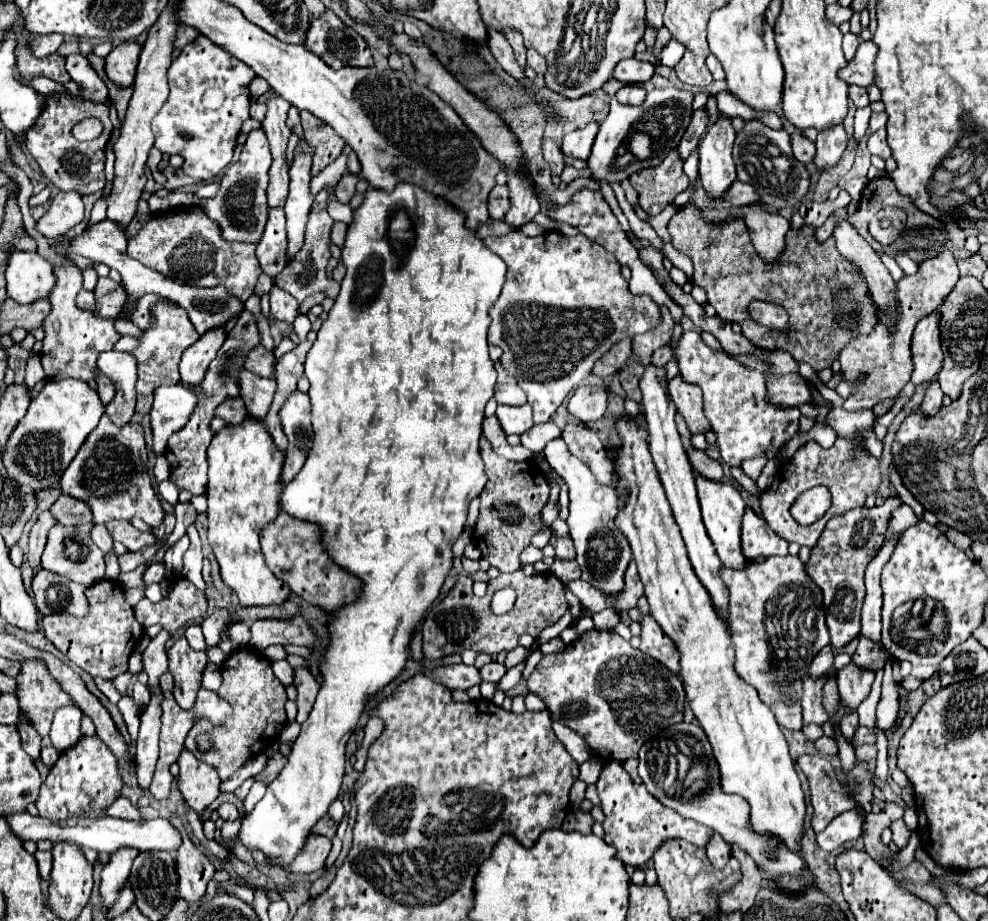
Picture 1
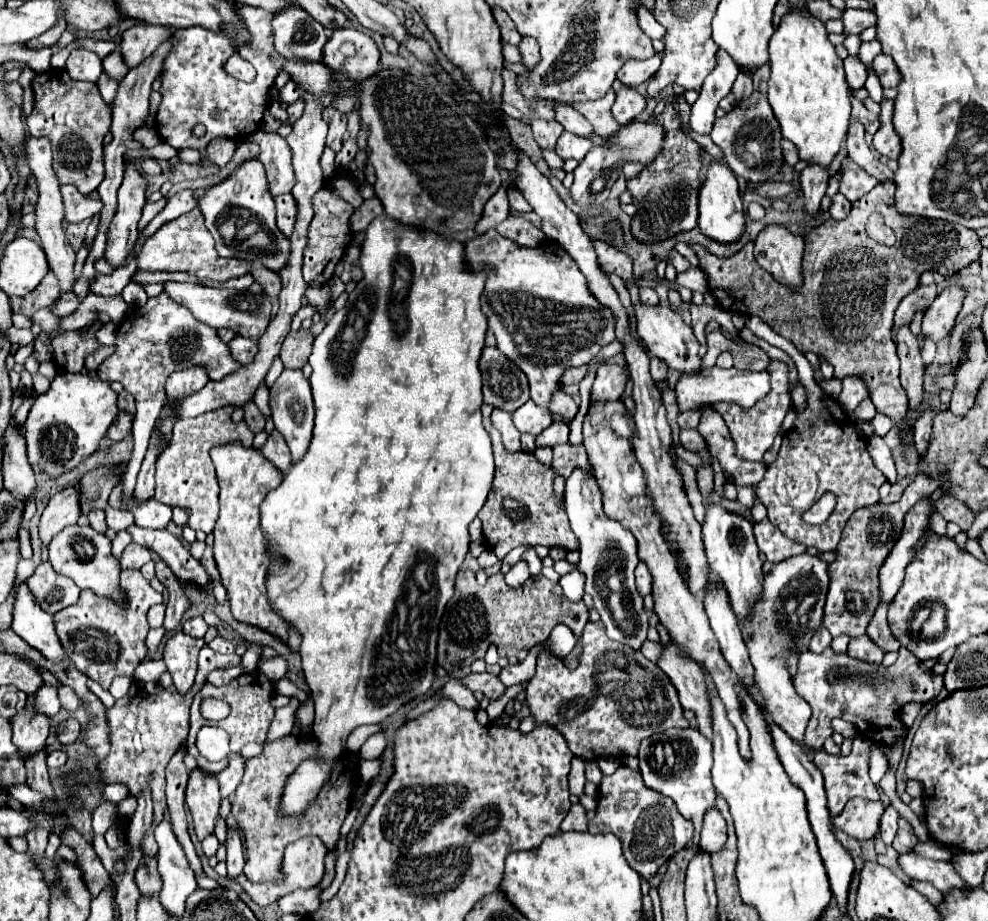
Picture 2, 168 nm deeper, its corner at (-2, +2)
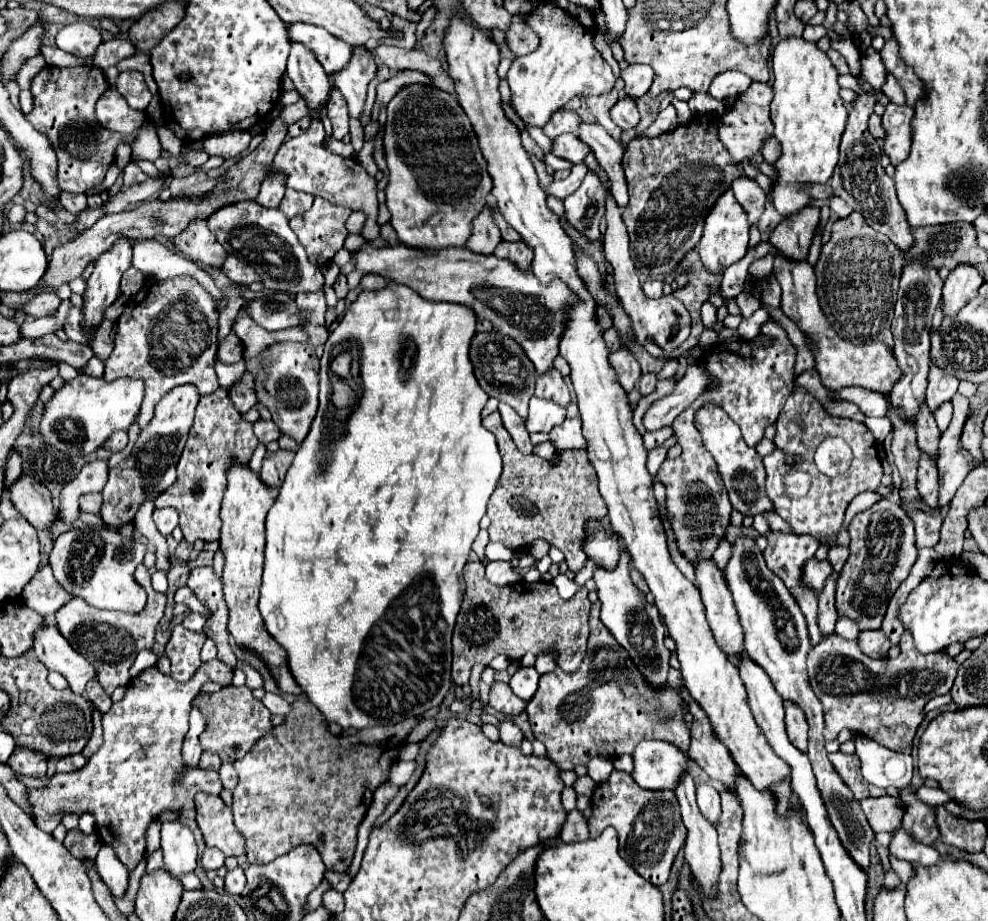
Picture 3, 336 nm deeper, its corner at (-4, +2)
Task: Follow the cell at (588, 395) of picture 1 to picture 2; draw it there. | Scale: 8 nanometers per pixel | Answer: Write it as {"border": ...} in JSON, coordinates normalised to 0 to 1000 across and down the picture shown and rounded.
{"border":[[[611,393],[605,400],[601,419],[599,419],[599,436],[603,434],[626,434],[634,421],[636,402],[626,395]]]}

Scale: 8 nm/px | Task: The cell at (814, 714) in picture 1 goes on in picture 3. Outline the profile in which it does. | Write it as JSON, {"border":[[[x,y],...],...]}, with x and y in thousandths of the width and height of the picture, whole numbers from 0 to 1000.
{"border":[[[915,686],[913,695],[911,695],[911,712],[905,717],[883,717],[868,706],[866,695],[854,695],[846,688],[836,691],[830,699],[826,699],[818,708],[820,743],[822,743],[824,754],[828,756],[828,760],[834,767],[834,784],[836,784],[834,801],[846,803],[848,795],[852,790],[858,790],[866,797],[874,797],[874,799],[887,803],[889,808],[893,808],[901,814],[915,817],[915,819],[921,819],[921,814],[923,814],[923,801],[935,780],[935,775],[933,775],[935,764],[945,756],[962,751],[964,740],[968,736],[968,727],[970,727],[970,721],[955,706],[945,708],[945,710],[927,708],[921,686]]]}

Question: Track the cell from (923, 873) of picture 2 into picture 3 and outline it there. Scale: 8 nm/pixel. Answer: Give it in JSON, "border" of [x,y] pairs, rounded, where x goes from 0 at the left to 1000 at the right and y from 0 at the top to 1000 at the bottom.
{"border":[[[909,899],[907,908],[901,914],[901,927],[909,934],[917,934],[921,938],[931,940],[947,940],[947,936],[951,934],[951,927],[943,919],[925,914],[913,899]]]}

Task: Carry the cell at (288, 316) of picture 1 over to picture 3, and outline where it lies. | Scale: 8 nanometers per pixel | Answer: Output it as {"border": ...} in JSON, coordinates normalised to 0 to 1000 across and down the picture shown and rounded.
{"border":[[[231,278],[225,287],[225,295],[235,304],[235,306],[241,306],[241,308],[255,308],[255,306],[263,306],[263,300],[259,298],[259,293],[255,293],[251,287],[239,282],[237,278]]]}

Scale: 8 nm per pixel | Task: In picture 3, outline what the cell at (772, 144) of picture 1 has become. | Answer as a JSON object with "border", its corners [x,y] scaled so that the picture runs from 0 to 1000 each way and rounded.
{"border":[[[761,89],[759,96],[745,106],[745,111],[737,117],[737,122],[731,126],[727,137],[729,154],[735,159],[743,176],[751,178],[755,172],[759,174],[765,165],[771,163],[773,154],[783,148],[783,135],[779,130],[779,111],[781,111],[781,96],[777,91]]]}

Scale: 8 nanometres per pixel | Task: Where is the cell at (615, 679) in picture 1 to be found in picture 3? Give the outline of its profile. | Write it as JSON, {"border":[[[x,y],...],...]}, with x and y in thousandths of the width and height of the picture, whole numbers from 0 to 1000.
{"border":[[[607,654],[599,656],[597,664],[597,693],[595,693],[595,710],[589,719],[589,723],[573,732],[567,725],[561,730],[555,730],[547,734],[547,743],[543,754],[532,767],[538,795],[540,799],[551,806],[555,821],[569,834],[569,836],[581,836],[583,832],[595,830],[601,821],[630,821],[640,819],[644,808],[648,803],[676,803],[692,814],[698,810],[698,793],[692,784],[690,775],[690,760],[684,754],[680,745],[660,747],[660,743],[654,740],[652,732],[646,727],[646,723],[640,719],[636,708],[623,699],[621,691],[607,678]]]}

